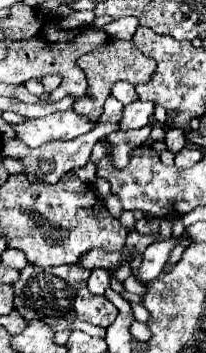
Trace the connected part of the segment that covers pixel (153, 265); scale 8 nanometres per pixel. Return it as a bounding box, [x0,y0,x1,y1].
[133,238,181,282]

